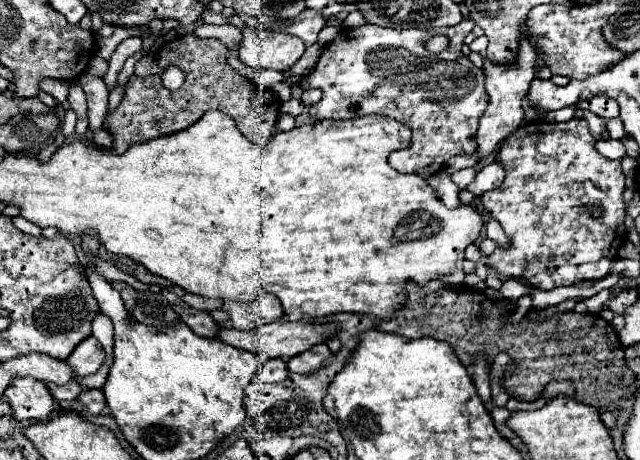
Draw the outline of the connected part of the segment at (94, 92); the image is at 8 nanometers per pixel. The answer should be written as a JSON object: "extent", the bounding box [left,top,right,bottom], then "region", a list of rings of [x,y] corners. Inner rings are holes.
{"extent":[79,74,109,130],"region":[[[83,74],[79,78],[85,94],[87,94],[87,108],[89,108],[89,128],[91,130],[99,130],[105,116],[107,116],[107,110],[109,110],[109,104],[107,104],[107,86],[103,82],[103,78],[97,78],[97,76],[91,76],[91,74]]]}

